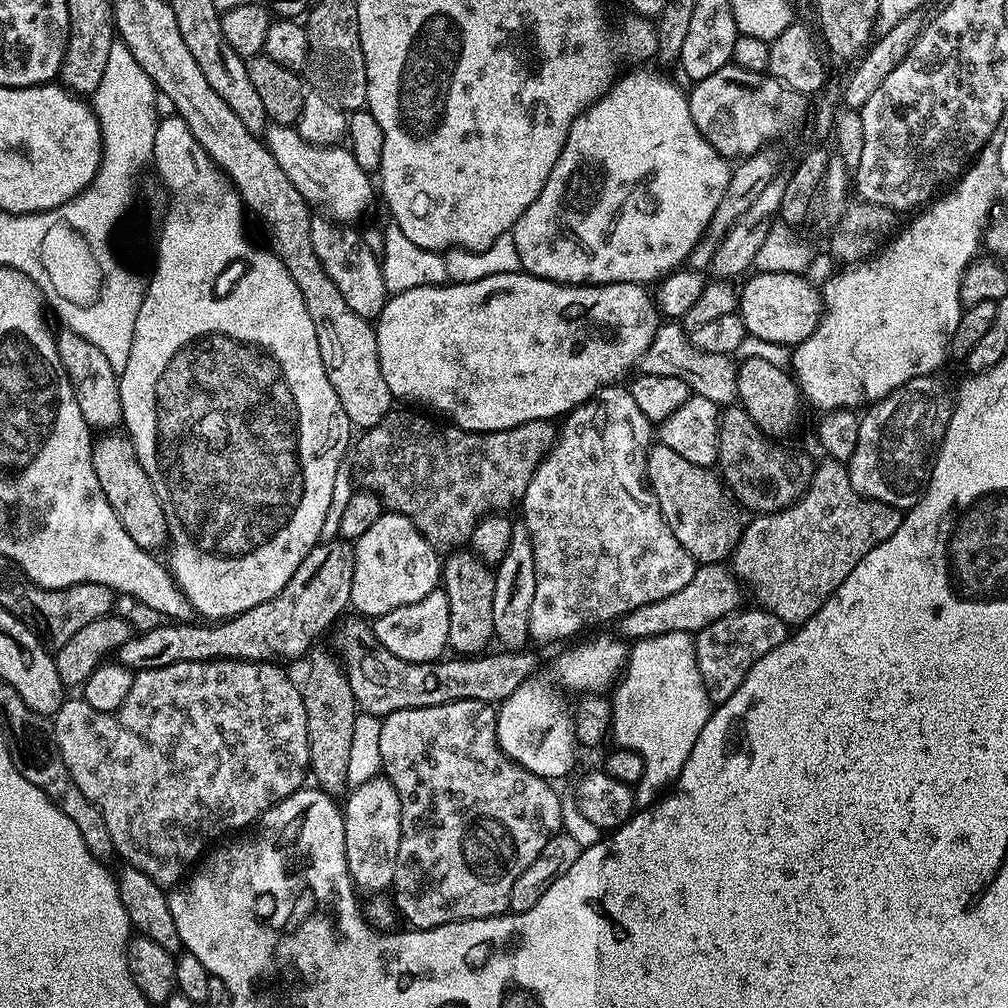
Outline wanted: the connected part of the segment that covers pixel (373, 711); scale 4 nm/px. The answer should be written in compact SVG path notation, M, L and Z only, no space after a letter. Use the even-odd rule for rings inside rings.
M356 618L356 621L344 632L344 656L346 663L350 690L354 690L354 698L357 705L367 715L381 718L394 714L398 710L410 710L411 708L425 708L426 706L442 706L446 702L458 702L459 700L477 700L493 706L500 701L510 698L514 690L518 690L523 684L529 683L528 671L536 664L536 656L529 650L496 650L493 656L489 654L477 654L463 658L441 658L432 660L428 664L419 664L398 658L398 654L390 654L382 642L378 642L375 631L364 624L365 621Z

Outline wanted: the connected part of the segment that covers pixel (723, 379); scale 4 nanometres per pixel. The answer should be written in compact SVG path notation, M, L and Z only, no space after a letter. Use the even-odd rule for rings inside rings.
M664 322L657 327L652 341L642 354L638 368L643 374L666 374L666 378L682 378L689 393L710 398L710 402L717 406L737 403L737 365L733 357L700 352L692 345L689 333L679 323Z

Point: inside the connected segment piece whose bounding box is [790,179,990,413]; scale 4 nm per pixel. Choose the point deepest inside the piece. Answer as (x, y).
(889, 318)

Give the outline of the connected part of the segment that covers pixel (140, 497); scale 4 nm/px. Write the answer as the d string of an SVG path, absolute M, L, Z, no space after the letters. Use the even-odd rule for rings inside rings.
M108 430L97 435L92 441L92 461L94 474L98 474L98 482L102 486L102 494L114 506L114 514L118 514L118 522L126 526L126 534L138 542L138 546L149 550L163 545L168 537L168 519L164 513L164 504L154 490L154 482L142 470L142 462L138 462L134 442L120 430Z

